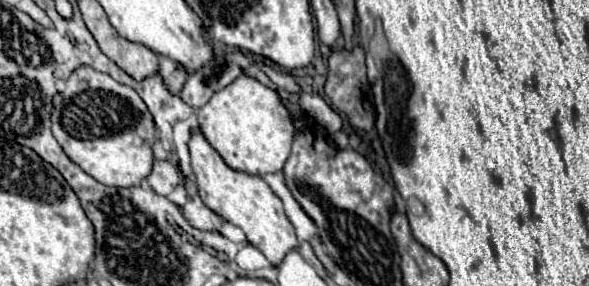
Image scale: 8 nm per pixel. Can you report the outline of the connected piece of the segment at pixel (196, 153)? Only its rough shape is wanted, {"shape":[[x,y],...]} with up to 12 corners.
{"shape":[[190,133],[202,201],[272,265],[298,247],[262,177],[228,167]]}

